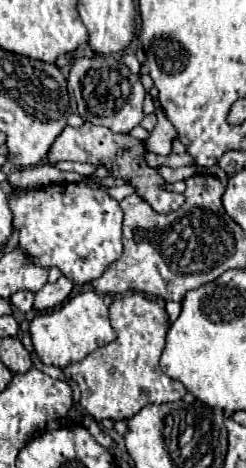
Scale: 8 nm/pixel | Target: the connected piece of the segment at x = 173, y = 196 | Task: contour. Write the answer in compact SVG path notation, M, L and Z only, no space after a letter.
M84 122L78 128L66 126L62 130L62 134L54 140L50 152L48 152L48 162L50 164L58 164L62 160L70 160L70 162L90 162L90 164L104 164L108 168L112 168L114 176L122 176L128 184L134 184L138 190L138 196L142 196L156 212L166 214L172 210L178 210L180 204L184 204L184 196L176 194L176 192L166 192L160 190L160 184L164 182L158 176L156 168L148 168L144 164L140 164L140 156L144 154L142 142L130 138L128 134L114 134L104 126L94 126Z

